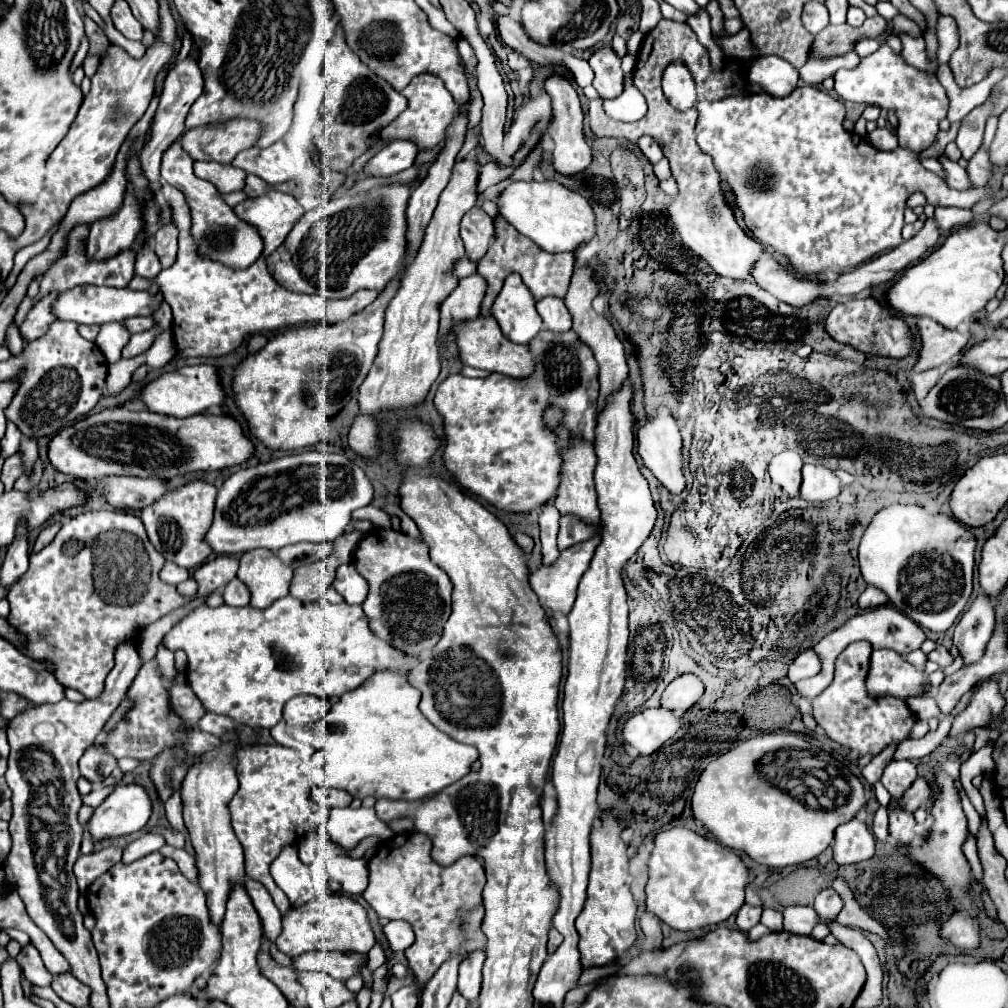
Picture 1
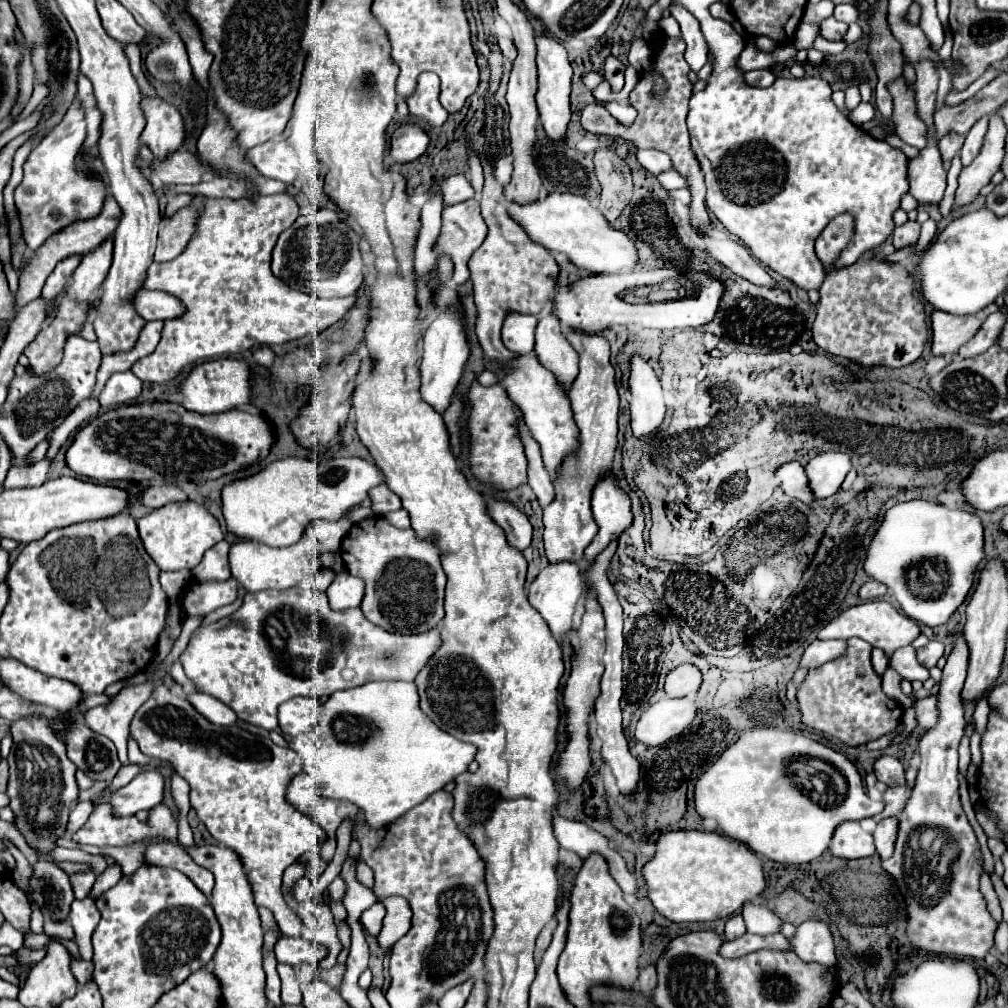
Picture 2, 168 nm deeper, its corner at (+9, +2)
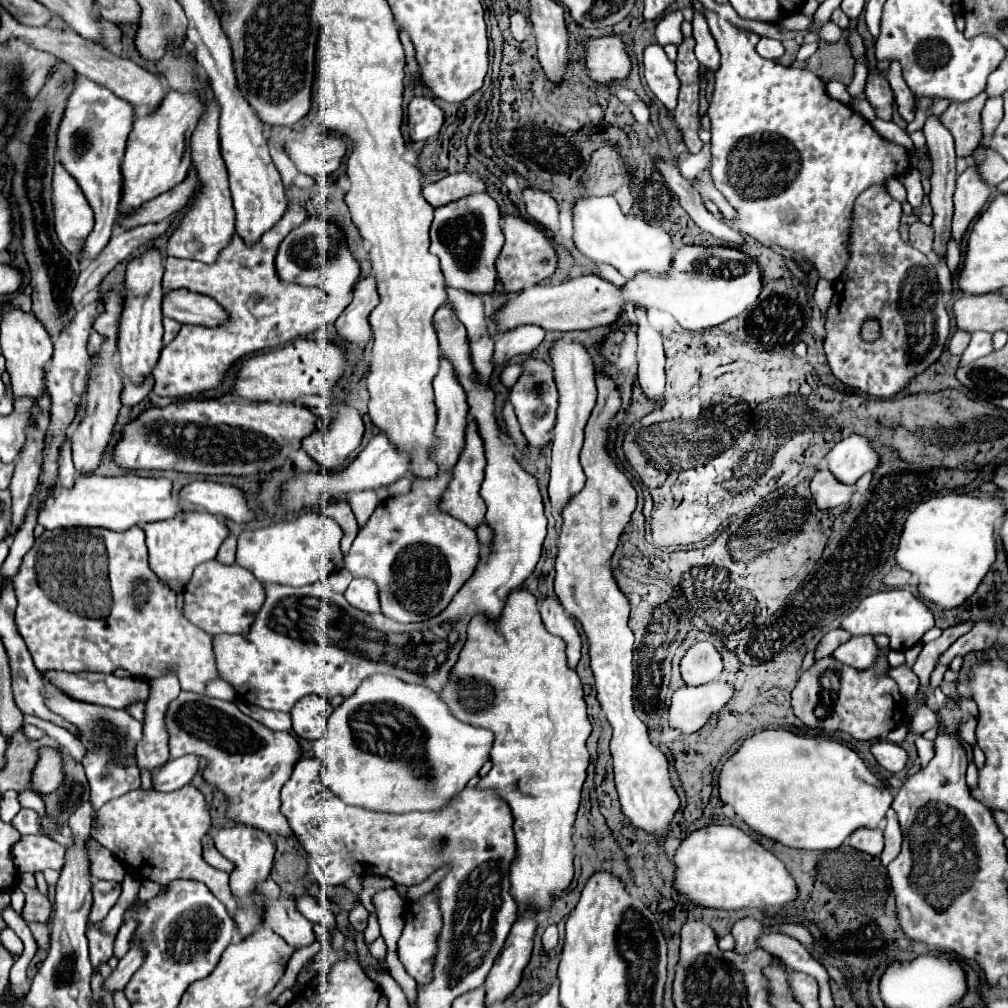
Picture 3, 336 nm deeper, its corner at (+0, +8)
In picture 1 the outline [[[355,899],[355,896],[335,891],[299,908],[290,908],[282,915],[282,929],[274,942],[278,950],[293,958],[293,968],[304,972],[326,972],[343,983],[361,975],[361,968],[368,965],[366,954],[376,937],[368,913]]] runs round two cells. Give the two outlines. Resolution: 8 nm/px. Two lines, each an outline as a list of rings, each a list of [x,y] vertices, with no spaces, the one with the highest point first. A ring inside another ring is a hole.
[[[335,891],[299,908],[290,908],[289,912],[282,915],[282,929],[274,941],[278,950],[293,959],[318,950],[360,952],[366,955],[373,947],[376,937],[368,913],[355,899],[355,896]]]
[[[314,951],[293,959],[293,968],[304,972],[326,972],[329,976],[346,982],[361,975],[361,968],[368,965],[368,958],[360,952]]]

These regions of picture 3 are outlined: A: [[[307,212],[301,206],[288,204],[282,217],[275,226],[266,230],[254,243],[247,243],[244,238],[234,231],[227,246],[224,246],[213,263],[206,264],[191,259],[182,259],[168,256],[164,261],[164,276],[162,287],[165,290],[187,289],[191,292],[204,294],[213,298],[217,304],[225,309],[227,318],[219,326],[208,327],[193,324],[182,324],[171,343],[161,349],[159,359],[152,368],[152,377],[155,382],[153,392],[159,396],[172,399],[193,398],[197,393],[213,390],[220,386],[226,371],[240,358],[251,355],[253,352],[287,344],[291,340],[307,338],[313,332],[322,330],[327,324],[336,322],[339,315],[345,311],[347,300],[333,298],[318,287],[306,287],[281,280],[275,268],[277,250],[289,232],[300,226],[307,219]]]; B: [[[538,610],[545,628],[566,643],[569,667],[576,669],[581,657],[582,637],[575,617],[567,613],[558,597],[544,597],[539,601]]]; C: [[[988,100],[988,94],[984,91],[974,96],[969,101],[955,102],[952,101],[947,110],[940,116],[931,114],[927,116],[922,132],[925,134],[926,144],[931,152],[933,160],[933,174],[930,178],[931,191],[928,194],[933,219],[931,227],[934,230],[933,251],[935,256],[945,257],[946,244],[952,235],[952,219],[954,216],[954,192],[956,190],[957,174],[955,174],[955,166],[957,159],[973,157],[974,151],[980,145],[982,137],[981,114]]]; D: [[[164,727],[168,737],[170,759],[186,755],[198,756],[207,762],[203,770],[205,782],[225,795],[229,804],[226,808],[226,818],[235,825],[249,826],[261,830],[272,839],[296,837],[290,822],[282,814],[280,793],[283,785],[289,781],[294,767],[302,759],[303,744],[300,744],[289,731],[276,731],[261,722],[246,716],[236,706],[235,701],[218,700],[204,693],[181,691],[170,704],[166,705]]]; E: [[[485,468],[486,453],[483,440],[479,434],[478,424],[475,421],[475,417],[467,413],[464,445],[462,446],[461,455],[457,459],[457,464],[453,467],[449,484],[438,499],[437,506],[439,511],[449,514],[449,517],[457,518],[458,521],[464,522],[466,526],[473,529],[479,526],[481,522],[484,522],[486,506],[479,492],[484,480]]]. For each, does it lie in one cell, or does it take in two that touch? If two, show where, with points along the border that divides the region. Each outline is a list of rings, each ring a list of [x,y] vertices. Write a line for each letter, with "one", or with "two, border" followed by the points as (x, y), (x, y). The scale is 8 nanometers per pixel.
A: one
B: one
C: two, border (940, 116), (940, 121), (952, 135), (954, 153), (958, 157)
D: one
E: one

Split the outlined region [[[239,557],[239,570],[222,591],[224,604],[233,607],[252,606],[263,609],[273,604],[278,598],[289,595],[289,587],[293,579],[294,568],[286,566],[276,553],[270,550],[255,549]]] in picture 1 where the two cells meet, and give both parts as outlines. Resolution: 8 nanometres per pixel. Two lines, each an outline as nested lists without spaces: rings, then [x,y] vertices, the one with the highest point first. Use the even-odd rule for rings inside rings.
[[[255,549],[238,557],[236,578],[249,587],[251,596],[248,606],[267,608],[278,598],[289,595],[294,568],[286,566],[276,553]]]
[[[233,578],[227,586],[221,589],[224,604],[233,607],[244,607],[249,605],[251,593],[249,587],[239,580],[239,578]]]

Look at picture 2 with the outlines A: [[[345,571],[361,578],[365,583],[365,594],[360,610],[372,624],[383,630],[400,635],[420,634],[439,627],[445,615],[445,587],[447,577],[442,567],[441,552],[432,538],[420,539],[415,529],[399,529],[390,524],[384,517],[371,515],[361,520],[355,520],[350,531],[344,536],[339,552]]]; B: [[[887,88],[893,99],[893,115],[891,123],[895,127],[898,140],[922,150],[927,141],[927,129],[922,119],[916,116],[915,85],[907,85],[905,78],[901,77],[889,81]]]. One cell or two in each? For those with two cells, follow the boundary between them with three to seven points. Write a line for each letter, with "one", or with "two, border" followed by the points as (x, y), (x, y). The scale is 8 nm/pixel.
A: one
B: one

